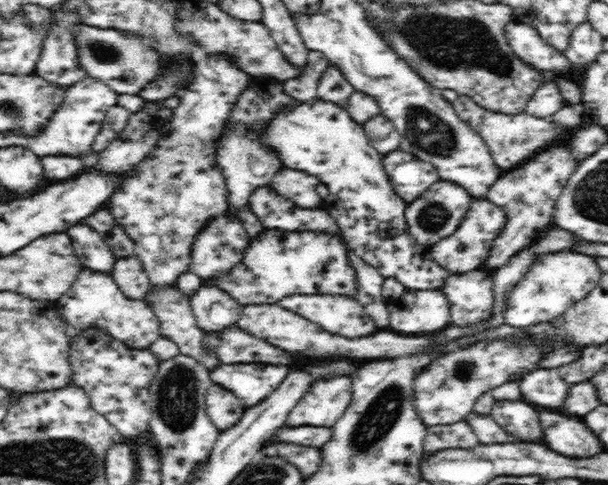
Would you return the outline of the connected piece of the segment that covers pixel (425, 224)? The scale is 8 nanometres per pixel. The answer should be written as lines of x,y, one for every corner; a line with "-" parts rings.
444,180
431,184
419,198
406,205
404,216
408,224
408,231
415,237
415,241
419,245
429,249
437,242
447,239
447,236
451,236
459,228
472,201
473,198
469,195
469,191
458,184

